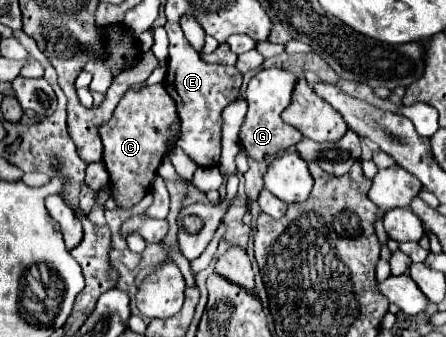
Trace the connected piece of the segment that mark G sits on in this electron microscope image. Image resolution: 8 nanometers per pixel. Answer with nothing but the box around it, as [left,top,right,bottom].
[239,69,303,161]

